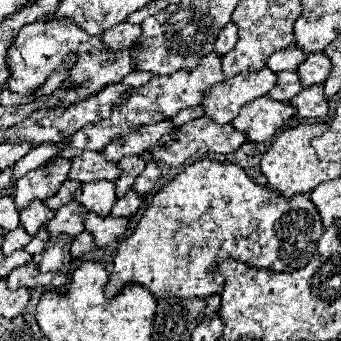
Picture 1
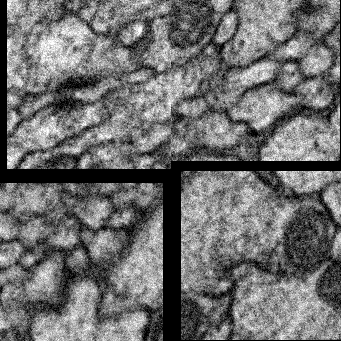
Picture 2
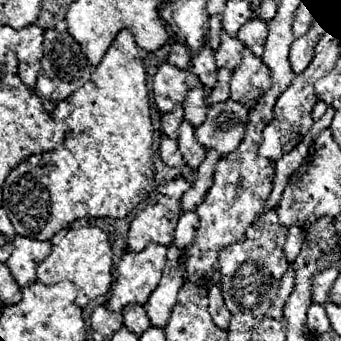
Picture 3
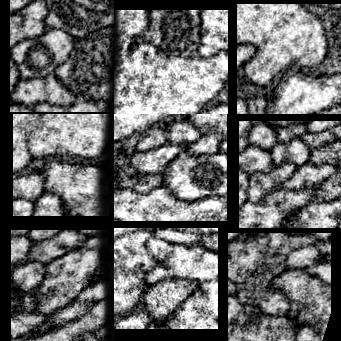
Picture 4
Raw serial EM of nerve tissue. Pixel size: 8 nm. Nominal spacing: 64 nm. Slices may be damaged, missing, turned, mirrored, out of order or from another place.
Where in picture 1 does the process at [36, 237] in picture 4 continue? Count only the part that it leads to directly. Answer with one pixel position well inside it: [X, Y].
[288, 85]

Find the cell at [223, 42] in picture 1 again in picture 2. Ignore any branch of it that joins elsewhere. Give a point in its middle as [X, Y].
[226, 29]

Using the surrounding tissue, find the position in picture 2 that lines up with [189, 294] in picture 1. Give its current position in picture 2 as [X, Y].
[199, 293]

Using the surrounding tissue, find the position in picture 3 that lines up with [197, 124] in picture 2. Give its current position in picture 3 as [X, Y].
[174, 217]

